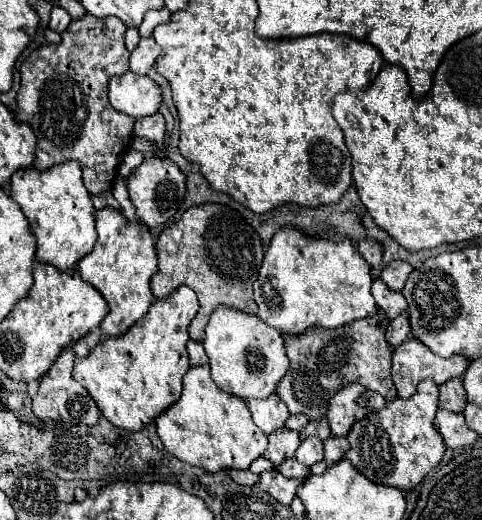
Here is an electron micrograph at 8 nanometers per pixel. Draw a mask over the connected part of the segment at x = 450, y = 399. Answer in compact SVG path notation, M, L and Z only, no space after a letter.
M454 377L446 381L444 385L440 385L440 407L442 409L462 413L464 405L466 405L466 389L460 377Z

